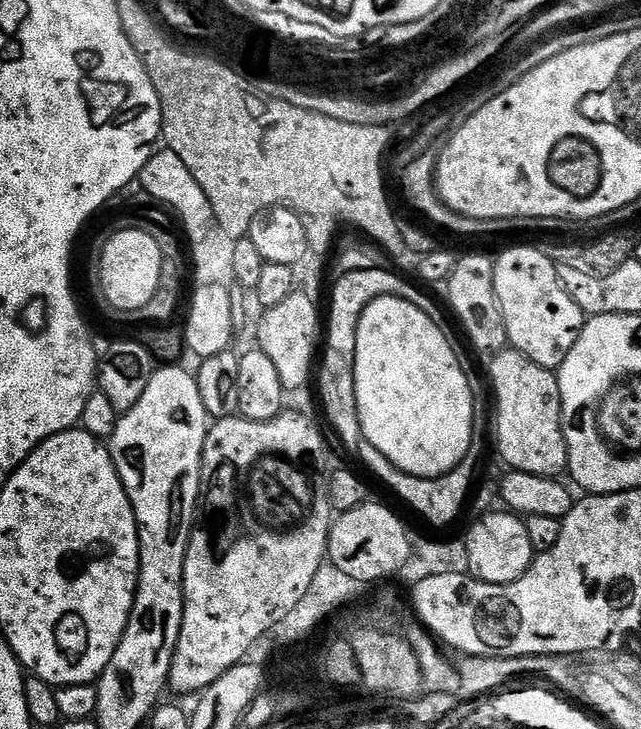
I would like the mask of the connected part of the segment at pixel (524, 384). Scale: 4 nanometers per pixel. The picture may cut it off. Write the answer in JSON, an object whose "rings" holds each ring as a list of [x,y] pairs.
{"rings":[[[509,346],[492,360],[492,388],[496,391],[496,448],[513,472],[559,477],[568,466],[564,422],[560,418],[560,391],[556,372],[530,362]]]}

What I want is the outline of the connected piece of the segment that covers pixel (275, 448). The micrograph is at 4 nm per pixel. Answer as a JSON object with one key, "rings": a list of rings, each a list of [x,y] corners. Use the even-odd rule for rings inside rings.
{"rings":[[[285,410],[280,415],[269,420],[247,420],[245,416],[227,416],[224,420],[215,421],[208,429],[208,437],[204,443],[202,466],[200,467],[200,502],[198,515],[192,525],[192,536],[188,540],[188,553],[184,567],[184,617],[182,630],[178,638],[178,646],[174,650],[174,658],[170,666],[168,682],[171,691],[193,692],[199,694],[204,689],[226,674],[228,668],[243,661],[246,650],[250,650],[261,634],[266,634],[274,622],[282,622],[294,606],[298,606],[302,594],[310,590],[310,582],[314,582],[314,574],[326,562],[328,554],[328,535],[332,529],[334,509],[332,496],[328,492],[328,477],[330,463],[328,464],[328,448],[324,445],[324,436],[300,412]]]}

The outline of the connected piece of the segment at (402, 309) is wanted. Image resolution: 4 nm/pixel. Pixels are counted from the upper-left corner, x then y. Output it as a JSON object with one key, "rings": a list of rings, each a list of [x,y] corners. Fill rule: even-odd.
{"rings":[[[380,296],[374,302],[370,302],[370,306],[366,306],[366,310],[358,322],[358,350],[356,351],[354,382],[356,383],[356,405],[362,434],[369,449],[372,447],[380,455],[380,458],[394,462],[394,466],[398,466],[398,470],[402,470],[406,474],[414,474],[422,478],[434,478],[446,474],[450,470],[454,470],[454,466],[458,466],[458,462],[462,462],[462,458],[466,458],[466,454],[474,442],[472,431],[476,428],[476,400],[472,397],[472,384],[468,381],[468,376],[464,373],[464,368],[460,365],[455,351],[457,352],[457,349],[448,339],[448,333],[428,313],[418,310],[415,303],[406,302],[400,296]]]}

